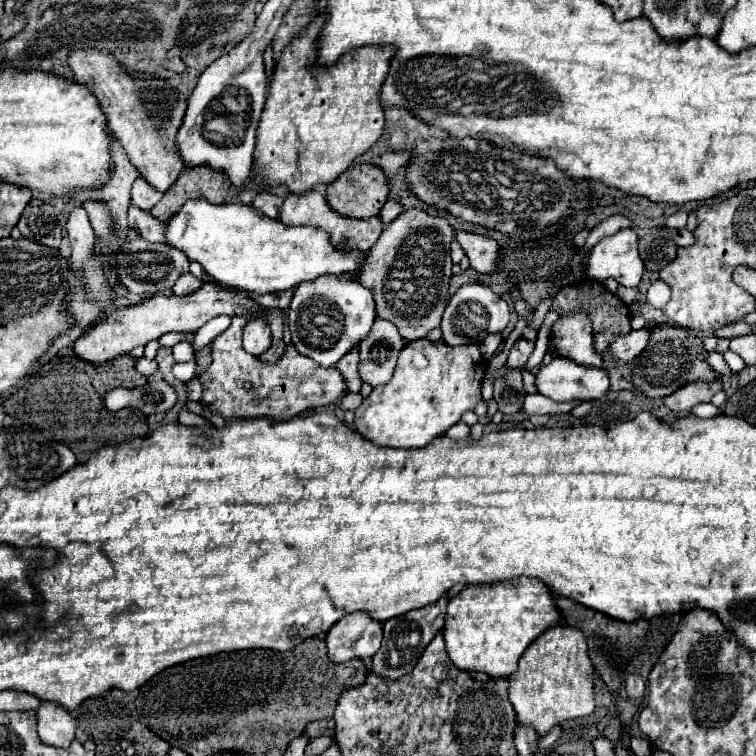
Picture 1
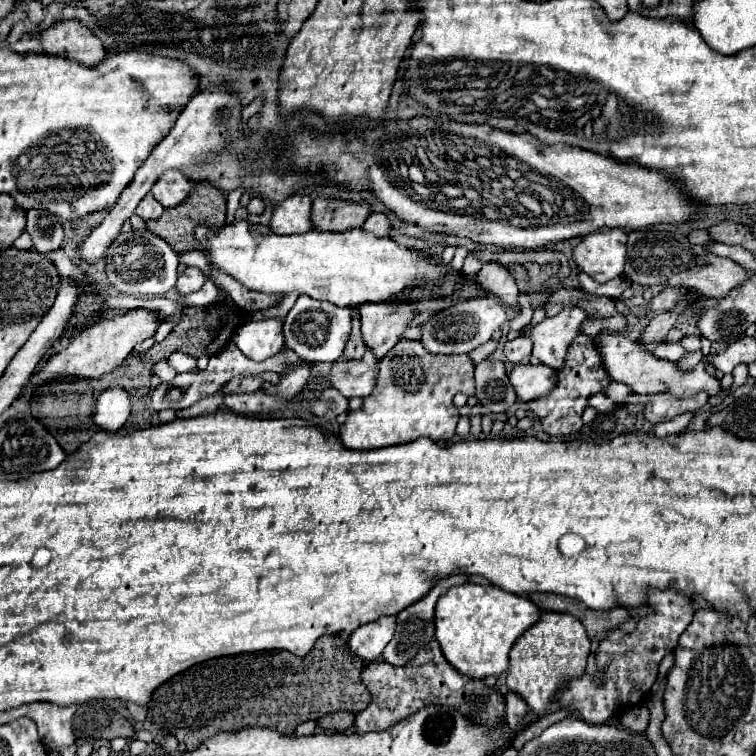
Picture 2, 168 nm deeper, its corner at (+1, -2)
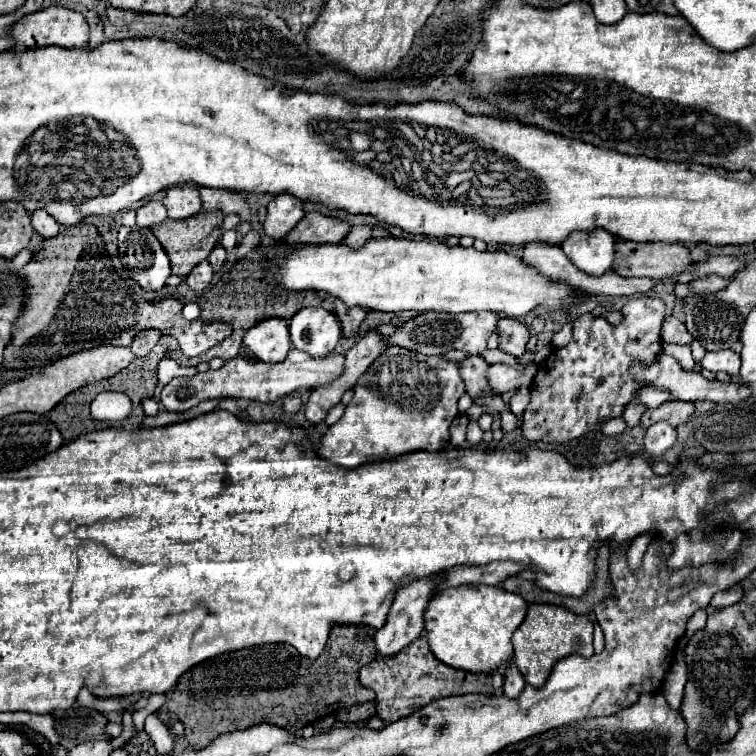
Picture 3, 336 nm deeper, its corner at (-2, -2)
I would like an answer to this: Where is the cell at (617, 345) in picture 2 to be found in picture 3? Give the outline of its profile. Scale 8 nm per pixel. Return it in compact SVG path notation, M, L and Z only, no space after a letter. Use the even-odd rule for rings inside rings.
M660 354L656 364L650 364L650 366L642 366L642 364L634 364L632 366L632 376L636 376L638 380L642 380L644 384L648 386L660 386L660 388L666 388L670 390L672 398L676 400L690 400L690 402L696 402L696 400L712 400L712 402L726 402L726 404L736 404L740 400L746 400L752 396L750 388L748 386L742 386L738 382L730 382L730 384L724 384L724 382L708 382L702 374L698 372L686 372L676 358L668 356L668 354Z

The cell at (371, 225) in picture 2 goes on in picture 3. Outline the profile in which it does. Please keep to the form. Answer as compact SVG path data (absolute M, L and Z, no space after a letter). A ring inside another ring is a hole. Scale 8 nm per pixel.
M352 226L350 232L344 236L344 240L340 244L348 246L348 248L362 248L372 236L372 228L368 226Z

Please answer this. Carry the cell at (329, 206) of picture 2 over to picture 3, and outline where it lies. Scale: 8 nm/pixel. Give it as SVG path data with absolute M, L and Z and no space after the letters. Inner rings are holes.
M308 212L286 236L284 244L288 246L306 246L306 244L336 244L348 234L350 226L338 218L322 216L320 212Z

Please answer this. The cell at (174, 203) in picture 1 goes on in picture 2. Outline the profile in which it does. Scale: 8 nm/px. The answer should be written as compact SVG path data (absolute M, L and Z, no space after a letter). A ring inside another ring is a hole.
M203 180L203 182L195 184L195 188L191 190L191 196L187 196L185 202L181 202L179 206L167 208L161 214L161 218L149 220L147 230L161 236L163 240L167 240L175 248L175 252L177 252L177 248L193 250L193 228L197 224L225 224L225 210L227 210L225 194L219 188L215 188L211 182Z

